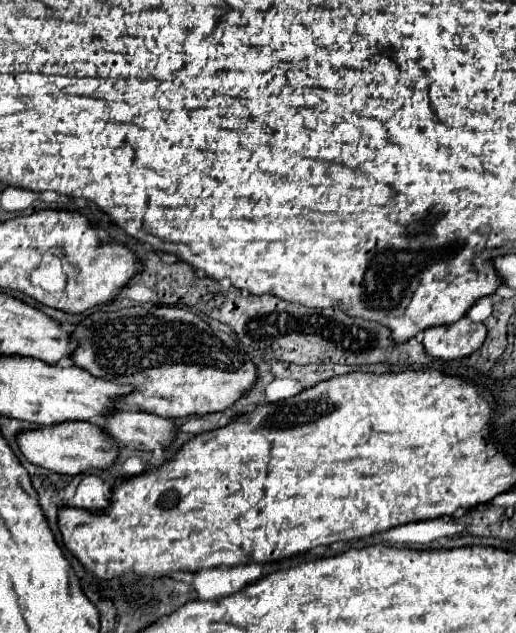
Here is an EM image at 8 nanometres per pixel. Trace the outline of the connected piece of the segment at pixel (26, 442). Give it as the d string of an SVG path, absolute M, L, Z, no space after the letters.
M69 421L69 423L55 423L53 427L39 427L31 431L21 431L17 435L17 445L27 461L33 465L45 467L53 473L63 475L77 475L85 473L87 469L105 469L117 459L117 445L101 431L99 425L91 421Z

